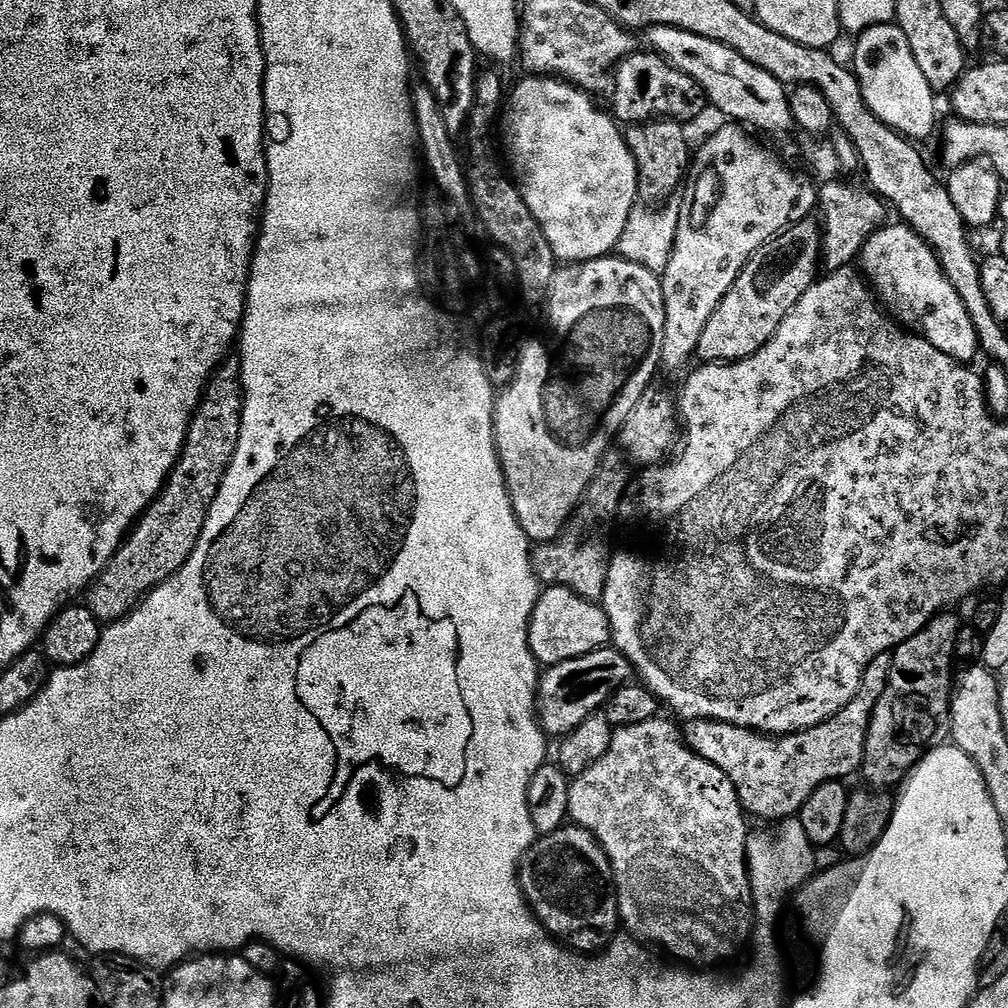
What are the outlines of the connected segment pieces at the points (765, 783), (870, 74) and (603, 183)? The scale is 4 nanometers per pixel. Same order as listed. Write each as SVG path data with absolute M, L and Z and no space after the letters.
M878 654L868 663L862 682L858 686L858 694L850 698L850 702L838 714L834 714L826 722L814 726L805 732L791 732L789 736L766 736L763 732L751 732L749 728L739 728L721 720L689 720L683 725L682 735L688 747L694 749L706 762L714 762L730 782L734 782L741 806L749 817L757 816L760 820L776 820L783 822L795 817L800 807L822 786L831 780L843 781L844 776L852 776L861 771L864 763L864 747L868 737L868 727L874 714L874 706L878 706L878 698L888 688L892 657L889 654Z
M893 22L890 24L879 24L878 26L871 27L870 30L866 30L862 33L859 33L855 40L857 40L857 42L854 48L854 62L852 62L852 69L856 75L856 78L859 81L859 86L863 94L863 100L866 102L867 108L872 113L874 113L875 116L878 117L878 119L882 121L884 125L890 126L896 132L899 132L899 134L903 136L905 139L909 139L918 144L923 144L922 142L930 139L933 136L935 130L936 133L938 130L938 124L936 128L935 100L937 99L937 97L935 96L935 93L932 90L931 86L929 86L926 78L924 78L922 70L920 70L918 64L916 64L916 58L914 58L914 54L912 52L912 49L910 48L910 42L908 42L908 38L906 38L904 32L902 32L902 30L897 26L897 24Z
M528 74L523 77L525 80L516 89L509 91L506 96L506 107L502 112L502 128L504 124L504 148L508 151L508 160L512 163L510 167L514 183L519 188L526 206L530 206L530 214L538 218L542 226L542 234L550 242L557 261L579 262L581 260L596 260L599 256L609 255L615 249L616 243L622 238L622 230L626 230L626 222L630 218L632 209L637 207L640 191L638 190L638 166L634 154L628 149L628 141L621 125L607 111L604 112L595 104L593 97L575 88L566 80L555 76L537 76Z

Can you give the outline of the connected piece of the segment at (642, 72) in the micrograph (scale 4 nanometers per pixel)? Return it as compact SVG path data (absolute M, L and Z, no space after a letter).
M637 50L616 65L610 80L611 96L611 115L624 126L642 124L645 120L689 122L706 109L706 97L698 82L651 50Z

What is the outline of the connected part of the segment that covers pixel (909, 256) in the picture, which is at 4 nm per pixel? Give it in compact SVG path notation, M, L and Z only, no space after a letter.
M889 223L880 231L875 232L860 251L858 264L864 267L863 275L866 277L867 283L874 289L879 303L905 329L915 332L919 339L930 342L930 346L937 348L941 356L954 358L957 364L971 365L971 360L980 352L980 343L978 334L974 330L974 322L970 322L970 314L966 314L966 306L962 306L962 298L958 298L958 290L954 290L954 286L950 286L950 278L946 278L932 247L907 224L895 223Z

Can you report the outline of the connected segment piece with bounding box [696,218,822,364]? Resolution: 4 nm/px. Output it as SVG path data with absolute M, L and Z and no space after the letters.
M815 219L800 220L784 229L780 235L775 236L770 242L766 242L746 262L746 266L738 274L734 286L722 298L722 302L714 310L710 322L700 335L700 341L696 347L696 356L701 361L709 364L735 364L751 356L755 356L758 350L764 348L766 342L772 340L772 335L780 331L782 322L790 314L790 310L796 308L796 304L804 299L804 296L812 291L812 285L817 283L818 271L816 264L822 260L822 228Z

